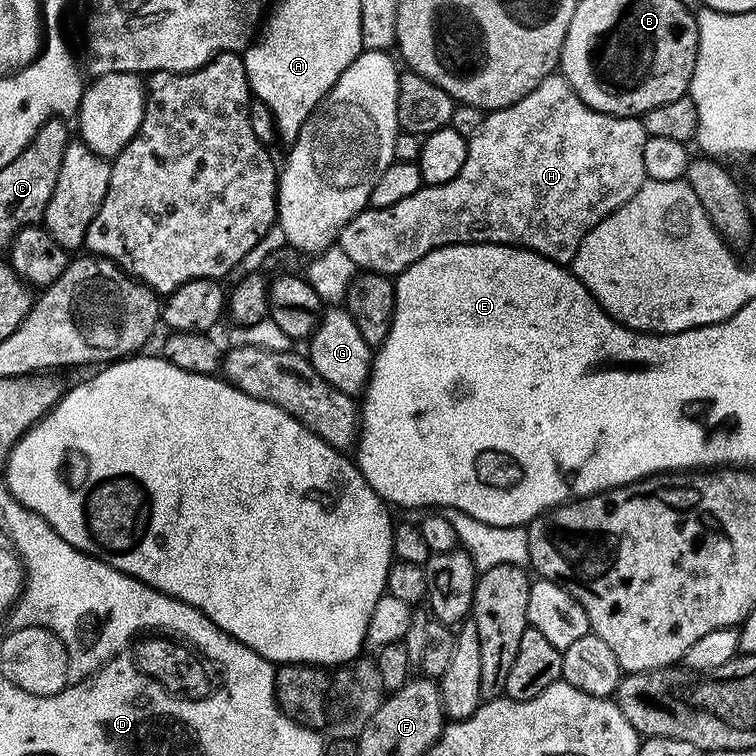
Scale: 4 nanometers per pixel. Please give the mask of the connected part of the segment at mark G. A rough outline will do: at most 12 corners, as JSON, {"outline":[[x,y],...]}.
{"outline":[[344,306],[325,307],[308,361],[353,398],[374,348]]}

